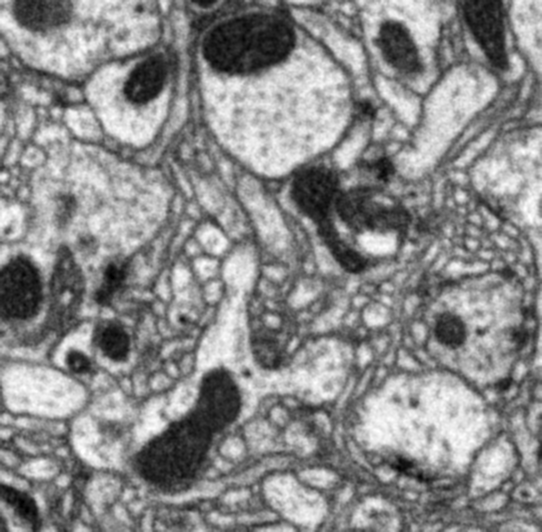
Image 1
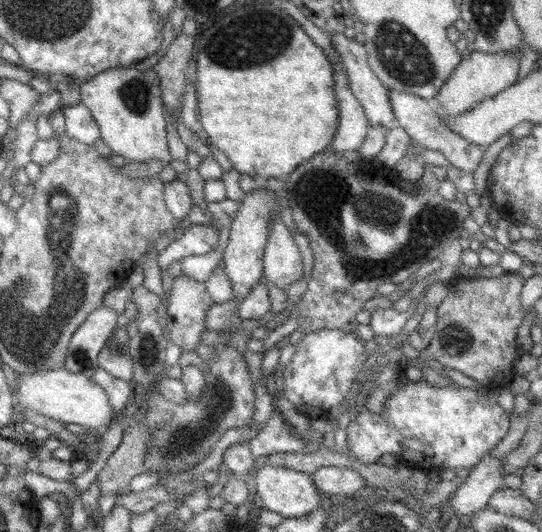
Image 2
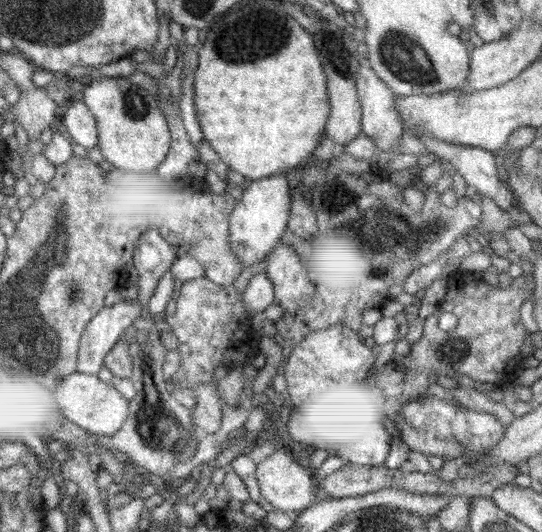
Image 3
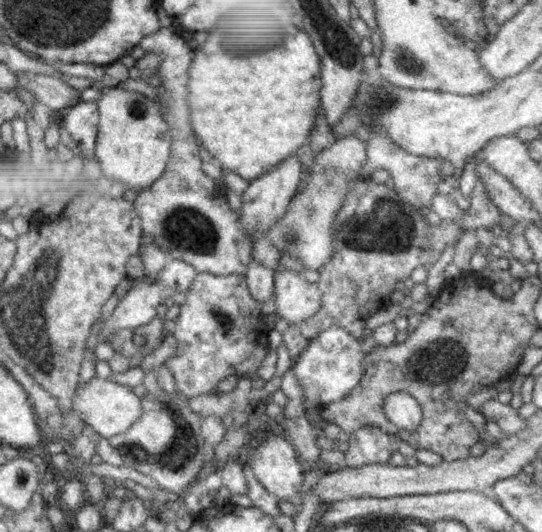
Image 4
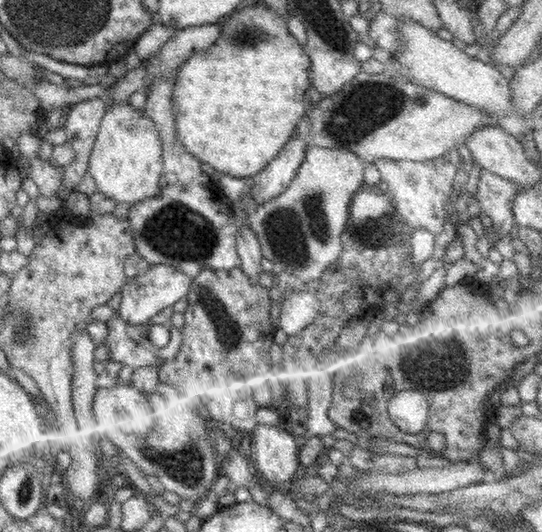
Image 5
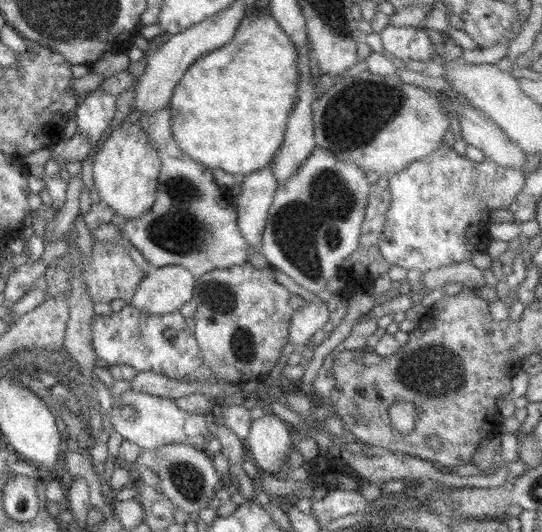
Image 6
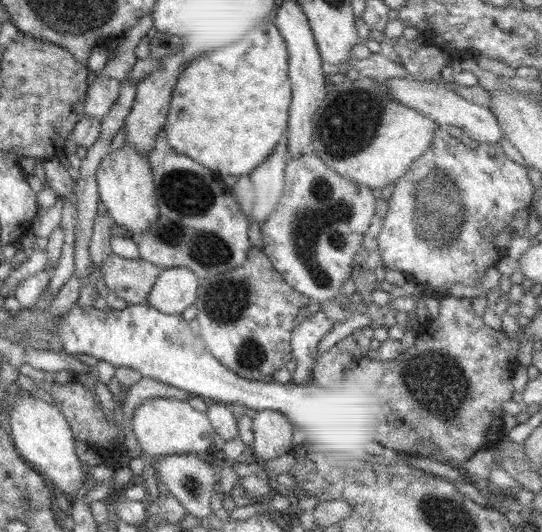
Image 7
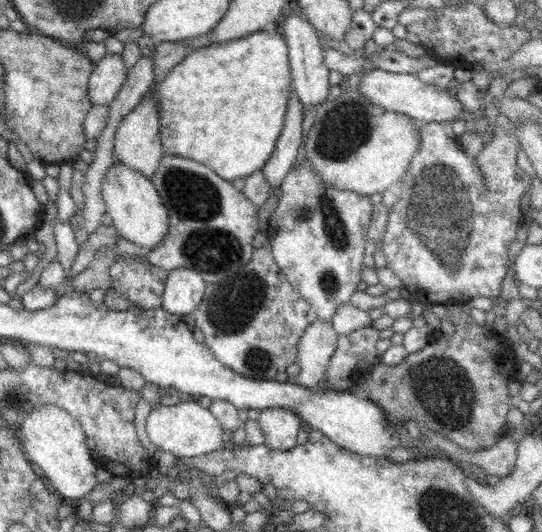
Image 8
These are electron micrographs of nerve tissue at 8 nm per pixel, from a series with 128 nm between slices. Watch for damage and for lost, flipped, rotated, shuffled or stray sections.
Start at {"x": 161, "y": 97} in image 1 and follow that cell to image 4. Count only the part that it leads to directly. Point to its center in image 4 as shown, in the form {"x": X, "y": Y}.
{"x": 132, "y": 145}

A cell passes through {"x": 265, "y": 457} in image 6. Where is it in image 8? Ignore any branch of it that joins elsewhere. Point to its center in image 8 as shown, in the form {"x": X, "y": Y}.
{"x": 280, "y": 426}

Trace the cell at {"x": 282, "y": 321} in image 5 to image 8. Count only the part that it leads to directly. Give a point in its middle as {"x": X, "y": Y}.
{"x": 318, "y": 342}

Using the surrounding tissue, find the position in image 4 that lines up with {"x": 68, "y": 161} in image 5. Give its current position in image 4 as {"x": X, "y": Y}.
{"x": 72, "y": 160}

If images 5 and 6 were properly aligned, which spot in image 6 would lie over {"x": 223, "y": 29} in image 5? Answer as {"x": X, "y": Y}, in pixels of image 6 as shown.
{"x": 227, "y": 28}

